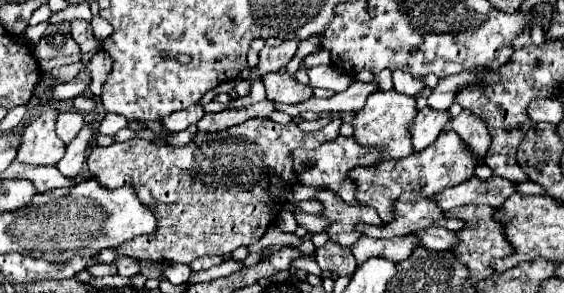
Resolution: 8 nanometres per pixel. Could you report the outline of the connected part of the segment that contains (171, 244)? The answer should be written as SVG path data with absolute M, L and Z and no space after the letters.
M250 118L238 126L232 126L224 132L198 132L190 144L182 148L174 146L160 146L142 138L132 138L126 142L114 142L108 148L94 146L88 156L88 170L92 178L96 178L104 188L118 188L118 186L134 186L134 192L138 200L148 206L158 224L150 236L138 236L124 246L116 246L114 250L118 256L130 256L134 260L152 260L152 262L182 262L190 264L192 260L204 256L204 254L218 254L226 256L234 252L238 246L254 244L262 238L266 228L272 220L276 220L276 214L282 210L280 206L274 206L268 186L272 174L280 174L288 184L294 184L292 174L292 160L290 152L300 146L304 136L312 136L318 142L334 140L338 134L313 134L305 133L296 122L288 124L276 124L266 118Z

